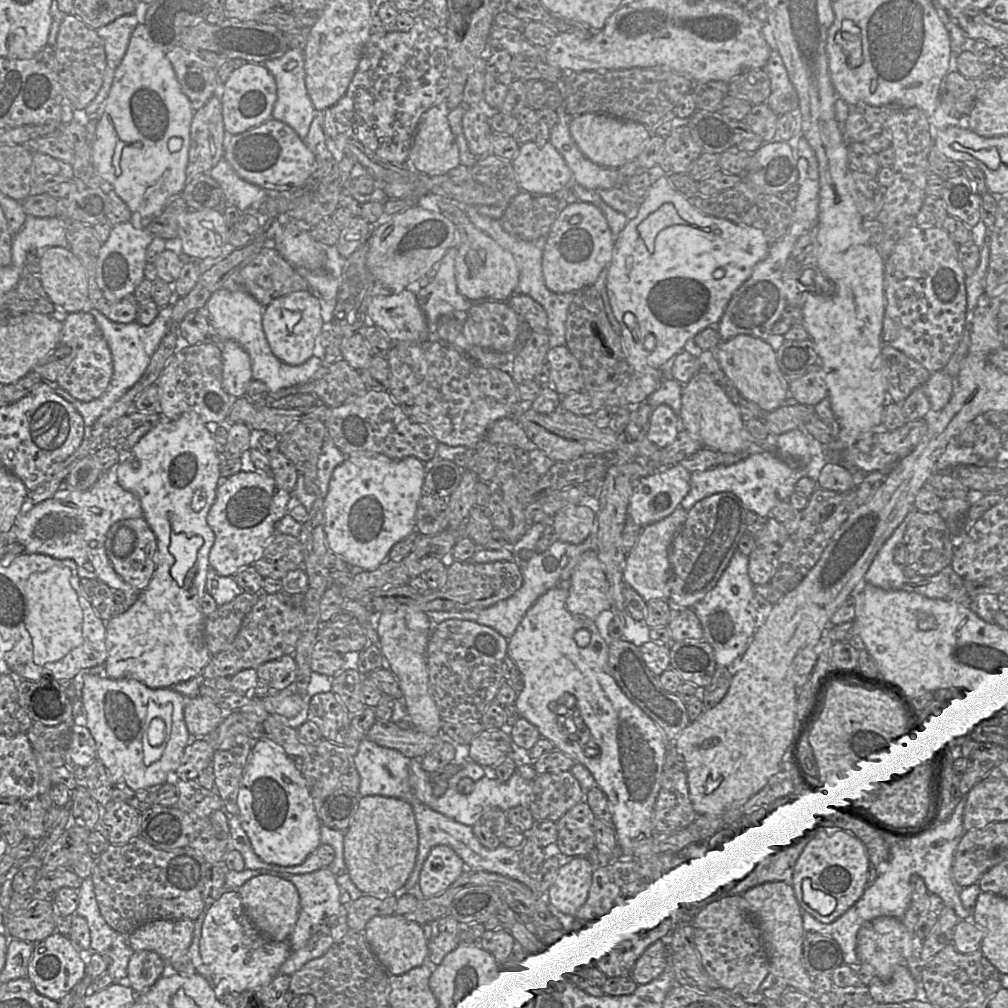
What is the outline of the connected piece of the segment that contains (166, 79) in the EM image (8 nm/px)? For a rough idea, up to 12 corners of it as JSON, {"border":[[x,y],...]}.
{"border":[[145,23],[115,71],[98,176],[154,217],[187,184],[193,114]]}

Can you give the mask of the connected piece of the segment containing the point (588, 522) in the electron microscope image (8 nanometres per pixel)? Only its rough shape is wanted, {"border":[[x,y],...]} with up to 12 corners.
{"border":[[572,504],[553,520],[555,539],[581,544],[590,535],[595,513]]}

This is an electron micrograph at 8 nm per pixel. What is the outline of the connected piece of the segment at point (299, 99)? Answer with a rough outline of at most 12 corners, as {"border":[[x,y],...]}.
{"border":[[289,48],[264,65],[274,77],[272,118],[305,141],[316,109],[304,52]]}

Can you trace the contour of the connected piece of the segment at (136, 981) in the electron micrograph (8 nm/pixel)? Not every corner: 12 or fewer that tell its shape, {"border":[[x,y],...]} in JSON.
{"border":[[133,952],[130,987],[148,991],[162,976],[166,961],[156,952]]}

